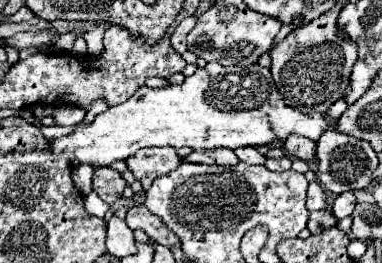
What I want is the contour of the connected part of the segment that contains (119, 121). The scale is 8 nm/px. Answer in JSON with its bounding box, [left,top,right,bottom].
[51,61,337,167]

